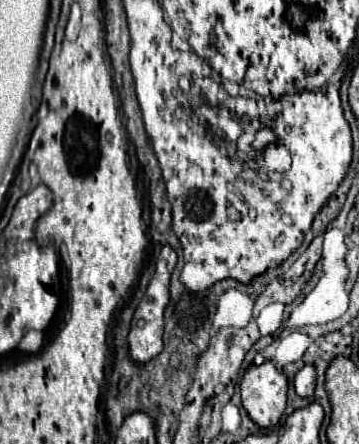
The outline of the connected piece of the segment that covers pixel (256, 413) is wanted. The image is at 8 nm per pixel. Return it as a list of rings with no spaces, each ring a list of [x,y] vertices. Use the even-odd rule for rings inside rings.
[[[272,362],[250,366],[240,384],[242,406],[260,428],[272,428],[280,422],[288,398],[288,376]]]

